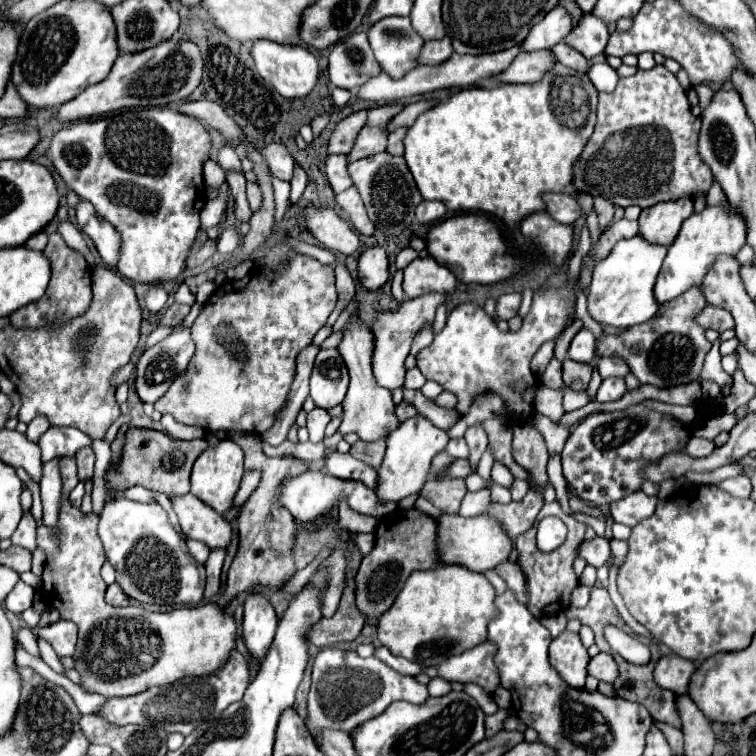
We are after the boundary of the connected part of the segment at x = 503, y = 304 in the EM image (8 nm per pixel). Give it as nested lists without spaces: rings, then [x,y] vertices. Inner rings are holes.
[[[502,294],[496,302],[496,322],[500,320],[510,320],[516,316],[520,306],[520,294]]]

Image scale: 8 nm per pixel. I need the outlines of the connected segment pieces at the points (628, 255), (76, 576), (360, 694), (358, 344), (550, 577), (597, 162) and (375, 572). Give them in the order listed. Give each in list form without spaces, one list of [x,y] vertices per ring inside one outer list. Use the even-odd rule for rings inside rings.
[[[642,236],[620,240],[610,254],[594,268],[588,296],[588,314],[600,322],[618,328],[648,322],[658,312],[658,300],[654,296],[656,276],[666,258],[668,248],[660,244],[648,244]]]
[[[74,458],[60,460],[60,474],[64,484],[64,505],[60,508],[56,530],[60,546],[54,544],[54,536],[46,526],[38,528],[38,546],[46,552],[42,598],[44,604],[60,610],[64,620],[78,624],[74,660],[82,676],[82,688],[106,698],[134,696],[150,686],[172,684],[186,676],[208,676],[224,668],[230,654],[236,650],[238,626],[234,616],[218,604],[148,612],[140,606],[114,608],[104,602],[106,582],[100,576],[100,568],[106,558],[98,536],[99,517],[93,513],[85,517],[80,509],[68,504],[68,492],[80,482]]]
[[[324,648],[312,668],[312,688],[308,694],[308,706],[306,706],[306,726],[310,728],[310,734],[318,740],[322,736],[322,730],[342,730],[346,734],[352,734],[352,728],[358,728],[366,720],[372,720],[374,716],[380,716],[384,708],[388,708],[396,700],[422,704],[428,698],[428,690],[424,684],[416,682],[412,676],[402,676],[396,670],[392,670],[388,664],[384,664],[378,658],[360,658],[352,650],[340,650],[340,648]]]
[[[352,312],[346,320],[346,326],[342,328],[342,340],[338,344],[338,352],[350,372],[350,386],[348,386],[348,394],[342,402],[344,406],[344,418],[342,424],[338,428],[338,432],[350,434],[356,432],[360,436],[360,440],[372,442],[372,440],[380,440],[386,438],[396,426],[396,404],[392,402],[392,394],[386,388],[380,388],[376,384],[376,378],[372,376],[372,348],[374,348],[374,332],[372,328],[364,326],[362,318],[358,316],[358,312]]]
[[[554,500],[550,504],[544,504],[544,508],[538,514],[538,522],[542,518],[546,518],[546,516],[558,516],[568,526],[568,536],[566,536],[566,540],[564,540],[564,544],[560,548],[556,548],[552,552],[538,550],[538,546],[536,546],[536,524],[528,532],[524,532],[524,534],[520,534],[516,538],[516,550],[518,550],[518,562],[516,564],[520,566],[520,570],[522,570],[524,578],[526,578],[526,594],[528,594],[526,608],[538,620],[544,618],[550,612],[562,612],[562,610],[568,608],[570,594],[578,586],[578,578],[576,578],[576,574],[572,570],[572,562],[576,558],[576,548],[582,542],[584,530],[586,530],[586,524],[580,522],[578,518],[574,518],[574,516],[568,516],[562,510],[562,506],[560,506],[558,500]]]
[[[664,66],[638,70],[630,78],[620,78],[614,92],[602,92],[598,96],[598,122],[574,164],[572,188],[604,196],[624,208],[632,204],[648,208],[662,200],[708,192],[712,172],[696,150],[698,134],[700,118],[692,116],[690,102],[676,76]],[[624,160],[630,162],[630,168],[622,178],[622,168],[618,174],[618,164]]]
[[[398,508],[392,514],[386,514],[384,518],[380,518],[374,534],[376,534],[374,550],[362,558],[362,564],[356,572],[356,606],[362,610],[368,624],[376,624],[380,616],[394,604],[410,572],[440,566],[436,550],[438,522],[416,508],[412,510]]]

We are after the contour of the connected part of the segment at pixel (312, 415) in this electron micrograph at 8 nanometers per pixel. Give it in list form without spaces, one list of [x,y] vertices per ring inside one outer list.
[[[314,408],[312,412],[308,412],[306,428],[310,432],[310,442],[322,442],[328,422],[330,422],[330,414],[324,412],[322,408]]]

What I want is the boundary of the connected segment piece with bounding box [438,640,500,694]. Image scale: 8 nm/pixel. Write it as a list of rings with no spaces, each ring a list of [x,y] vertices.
[[[486,640],[484,644],[478,644],[476,648],[470,648],[460,656],[444,660],[438,666],[438,674],[448,682],[480,684],[488,694],[492,694],[500,686],[494,656],[496,656],[496,644]]]

